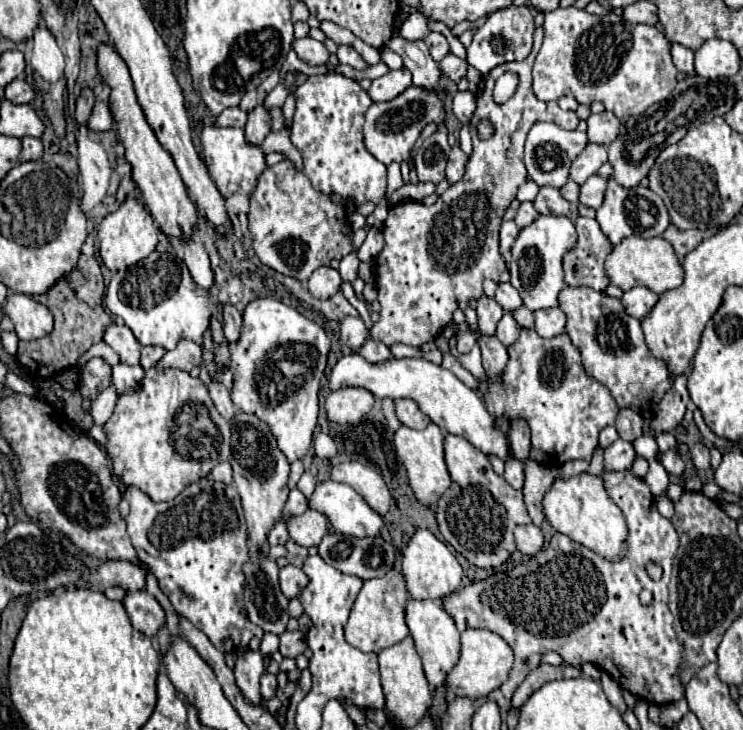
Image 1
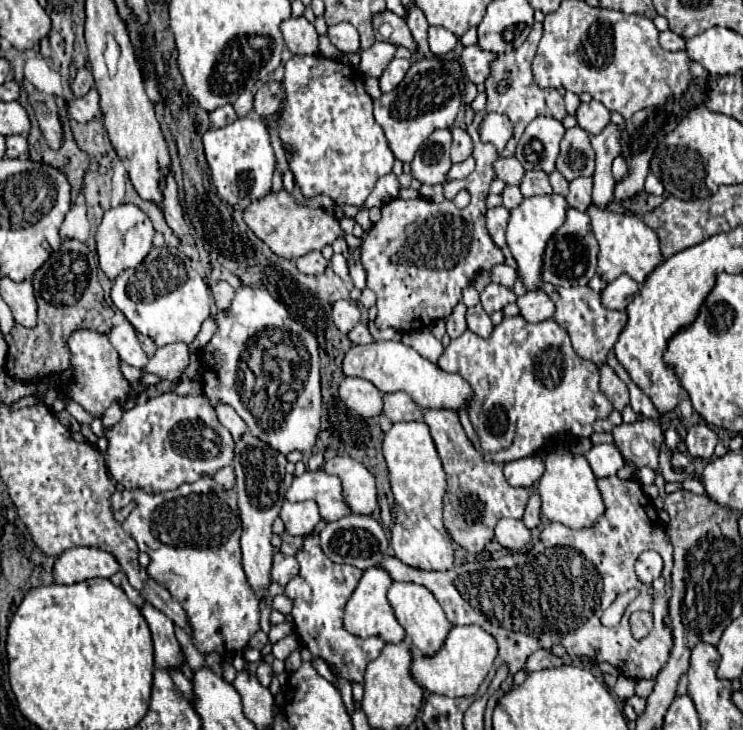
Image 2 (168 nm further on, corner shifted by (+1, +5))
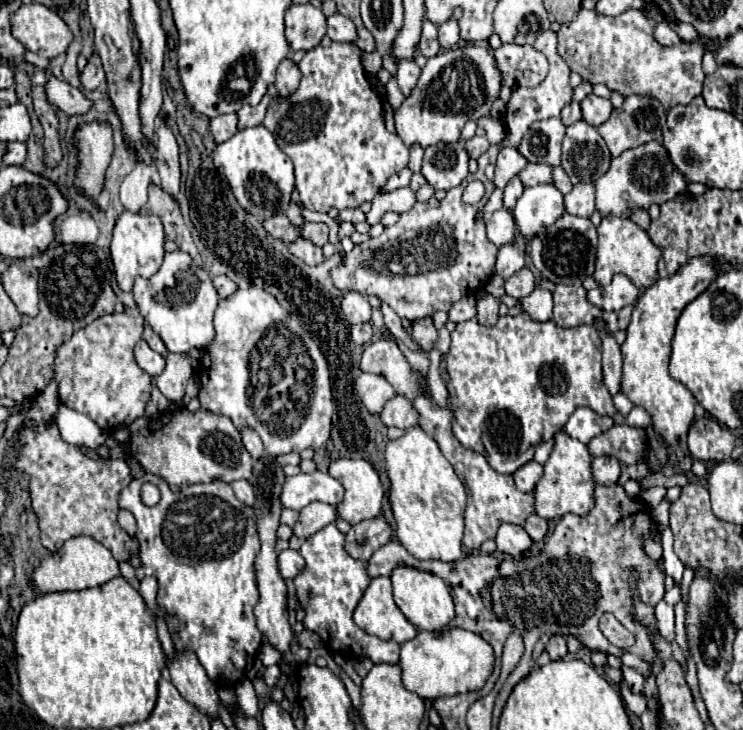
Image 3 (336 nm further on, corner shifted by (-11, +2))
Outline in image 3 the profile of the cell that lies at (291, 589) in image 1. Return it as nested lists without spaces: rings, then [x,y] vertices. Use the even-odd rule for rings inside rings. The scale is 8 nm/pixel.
[[[288,548],[278,554],[278,570],[282,578],[294,578],[300,574],[302,568],[304,568],[304,558],[296,550]]]

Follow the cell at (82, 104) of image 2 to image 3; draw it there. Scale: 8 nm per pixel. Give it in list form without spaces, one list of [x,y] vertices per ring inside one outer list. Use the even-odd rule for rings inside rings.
[[[46,70],[46,74],[48,74],[48,80],[46,80],[44,88],[46,88],[46,98],[48,98],[48,102],[50,102],[52,106],[60,108],[60,110],[66,112],[68,116],[88,112],[88,108],[92,106],[92,102],[90,102],[78,88],[70,86],[70,84],[64,82],[64,80],[60,82],[58,78],[52,76],[50,70]]]

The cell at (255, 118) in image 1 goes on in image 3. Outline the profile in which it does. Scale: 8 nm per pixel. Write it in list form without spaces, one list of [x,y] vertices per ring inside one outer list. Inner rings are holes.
[[[290,58],[282,60],[278,66],[278,74],[276,74],[276,92],[280,96],[290,96],[300,82],[300,70],[298,64]]]

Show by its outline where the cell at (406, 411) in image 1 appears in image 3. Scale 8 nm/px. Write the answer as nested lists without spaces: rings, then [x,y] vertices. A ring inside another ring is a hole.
[[[394,396],[382,408],[380,420],[386,426],[396,426],[396,428],[408,430],[408,428],[418,424],[418,412],[412,408],[412,404],[404,396]]]

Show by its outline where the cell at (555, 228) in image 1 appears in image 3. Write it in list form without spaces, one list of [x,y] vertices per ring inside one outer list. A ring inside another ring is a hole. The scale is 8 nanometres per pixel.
[[[536,184],[532,188],[526,186],[512,214],[520,234],[532,238],[564,214],[562,194],[552,184]]]

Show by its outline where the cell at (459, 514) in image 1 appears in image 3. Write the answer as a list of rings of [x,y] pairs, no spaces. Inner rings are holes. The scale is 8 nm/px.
[[[428,396],[412,398],[412,406],[418,412],[418,426],[438,442],[444,458],[448,462],[452,462],[456,474],[462,478],[462,482],[468,488],[468,504],[466,504],[466,512],[464,512],[466,524],[464,524],[464,538],[462,538],[462,544],[466,548],[478,550],[484,540],[490,540],[490,538],[496,536],[496,530],[498,530],[500,524],[504,524],[504,522],[508,522],[508,524],[524,524],[526,518],[530,514],[534,514],[534,498],[532,498],[532,494],[520,492],[514,486],[512,476],[498,474],[496,470],[490,468],[490,464],[486,462],[486,458],[482,454],[464,448],[456,440],[456,436],[452,432],[452,410],[450,408],[436,406]]]

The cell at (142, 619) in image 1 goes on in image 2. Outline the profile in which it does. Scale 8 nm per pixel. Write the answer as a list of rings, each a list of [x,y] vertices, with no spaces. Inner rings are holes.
[[[144,605],[140,607],[150,631],[152,631],[152,641],[154,641],[154,659],[162,669],[168,667],[178,667],[180,665],[180,643],[174,637],[172,629],[172,619],[160,613],[154,605]]]

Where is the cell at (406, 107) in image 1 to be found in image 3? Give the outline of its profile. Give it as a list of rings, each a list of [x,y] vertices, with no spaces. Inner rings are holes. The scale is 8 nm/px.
[[[468,44],[438,52],[426,62],[416,88],[404,100],[400,110],[396,110],[396,132],[408,148],[414,142],[422,148],[438,142],[458,142],[468,120],[478,120],[490,112],[500,88],[502,80],[500,72],[496,72],[496,60],[492,60],[490,48]]]

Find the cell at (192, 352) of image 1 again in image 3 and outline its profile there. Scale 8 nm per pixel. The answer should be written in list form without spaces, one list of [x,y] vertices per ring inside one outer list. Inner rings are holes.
[[[168,354],[166,368],[160,376],[154,378],[154,382],[156,382],[158,390],[170,402],[180,402],[190,376],[192,376],[192,366],[188,360],[188,354]]]

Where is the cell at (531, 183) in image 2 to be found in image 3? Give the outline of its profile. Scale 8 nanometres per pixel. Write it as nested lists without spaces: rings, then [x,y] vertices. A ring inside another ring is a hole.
[[[528,162],[528,164],[520,170],[518,178],[522,180],[524,186],[536,186],[536,184],[544,184],[544,182],[550,184],[550,182],[552,182],[552,166]]]

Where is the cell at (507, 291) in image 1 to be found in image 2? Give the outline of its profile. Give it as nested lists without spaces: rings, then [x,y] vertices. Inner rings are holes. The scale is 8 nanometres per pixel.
[[[496,265],[490,271],[490,277],[492,277],[492,283],[504,285],[506,289],[512,289],[514,283],[516,283],[516,271],[512,267],[508,267],[508,265]]]

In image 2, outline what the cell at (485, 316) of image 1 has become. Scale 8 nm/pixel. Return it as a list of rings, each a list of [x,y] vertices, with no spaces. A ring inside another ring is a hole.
[[[490,283],[480,293],[480,303],[482,303],[482,307],[488,315],[492,315],[494,311],[504,309],[508,303],[514,303],[514,301],[516,301],[516,295],[510,289],[506,289],[502,285],[496,285],[496,283]]]

